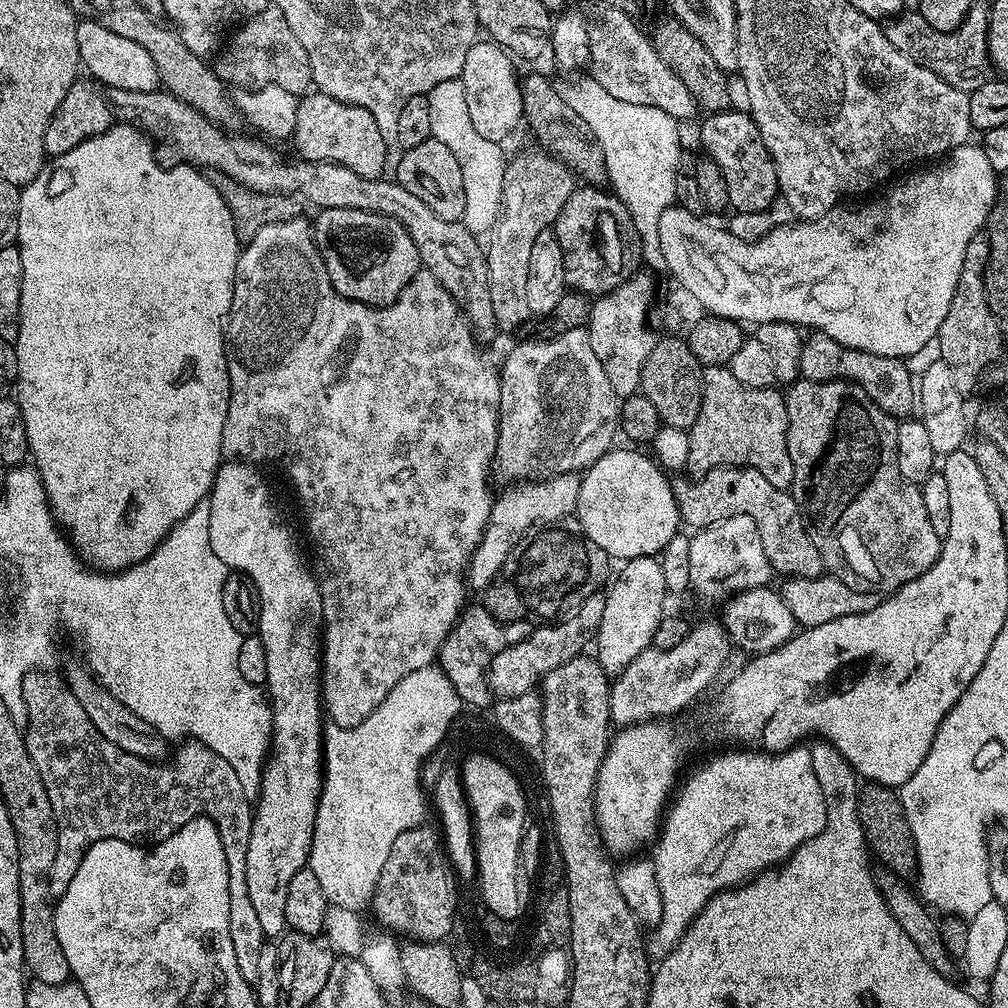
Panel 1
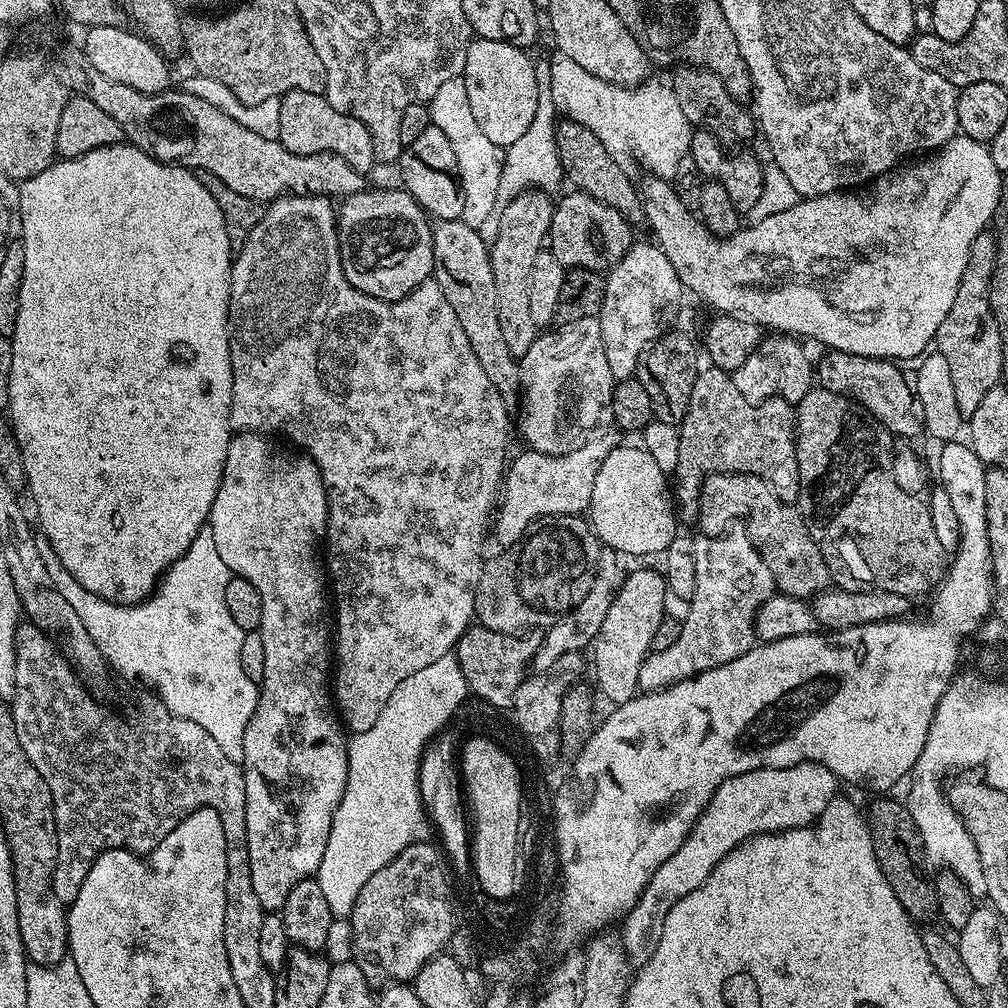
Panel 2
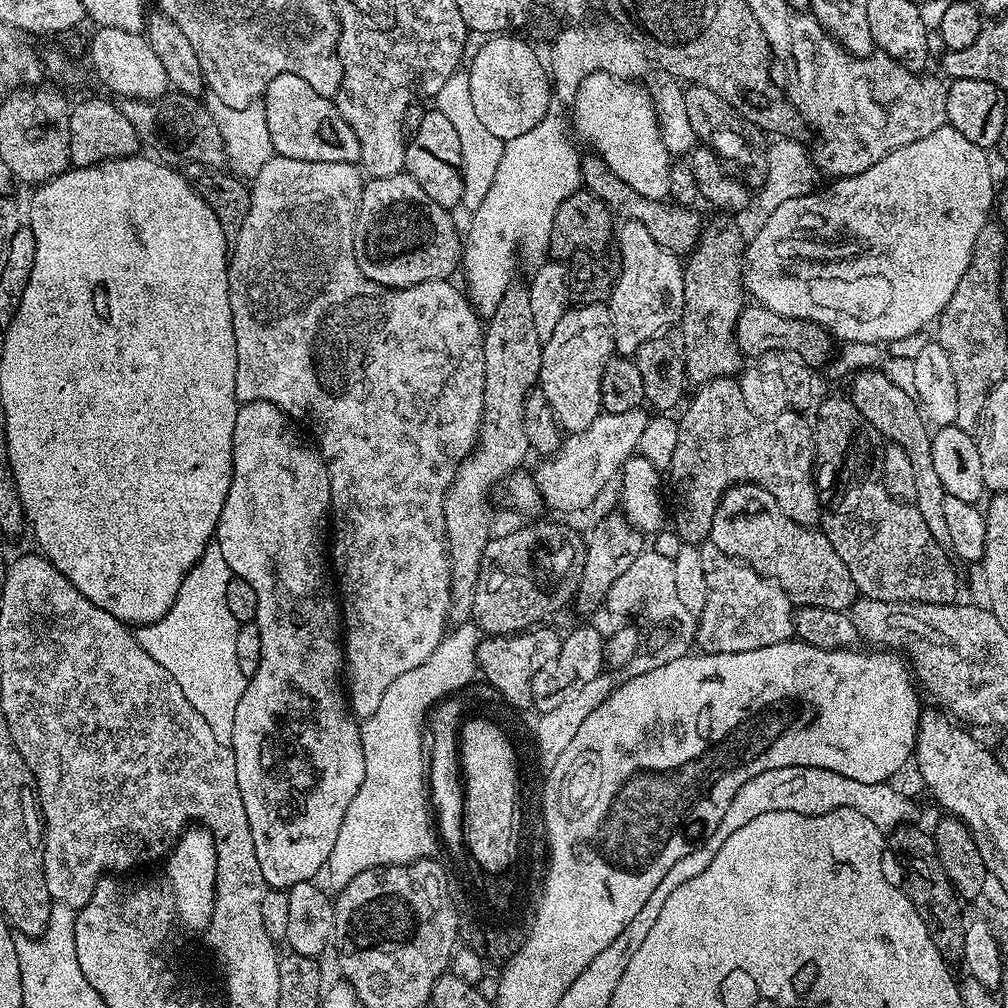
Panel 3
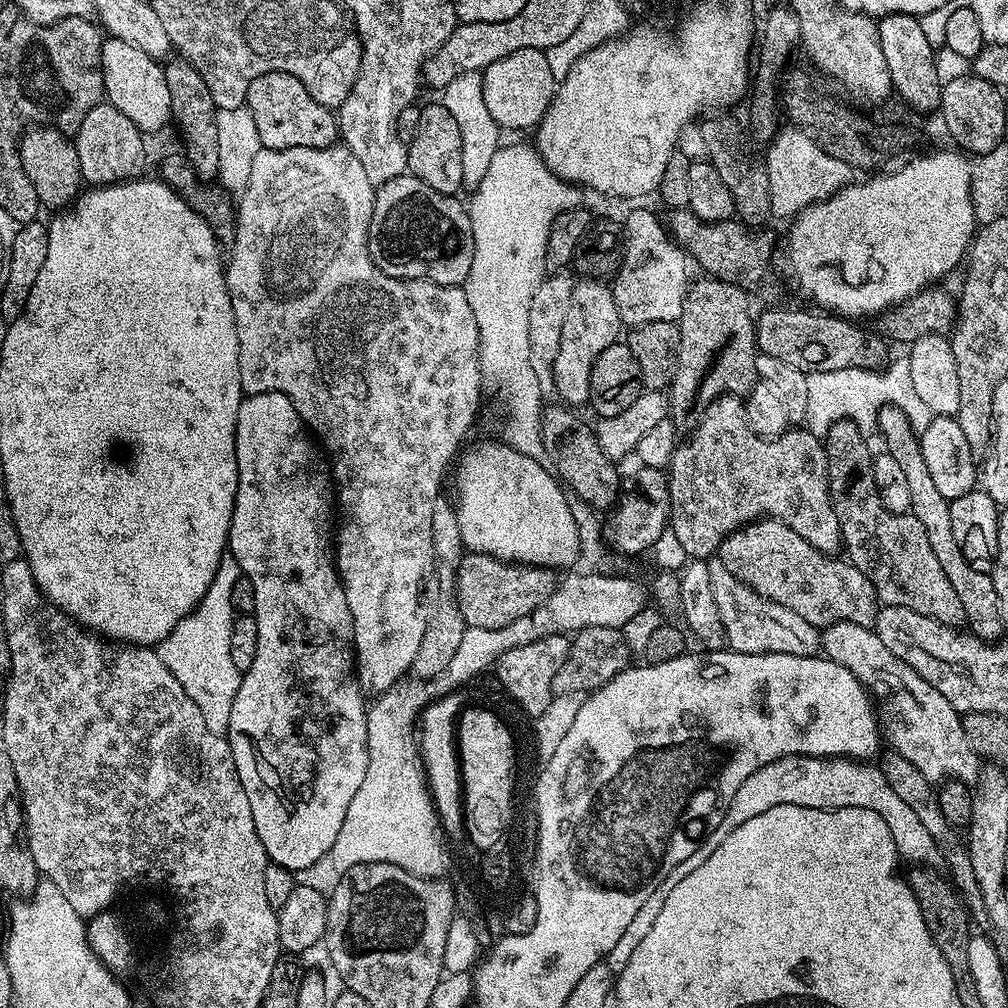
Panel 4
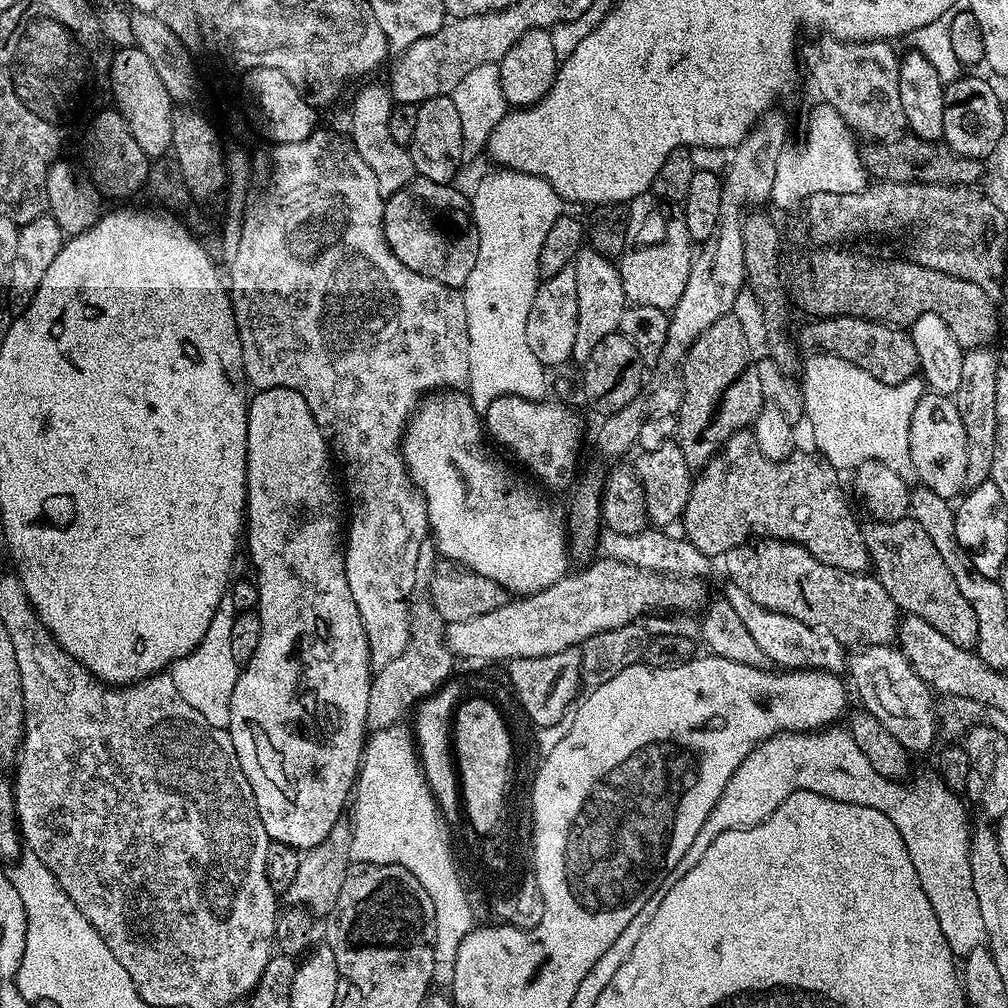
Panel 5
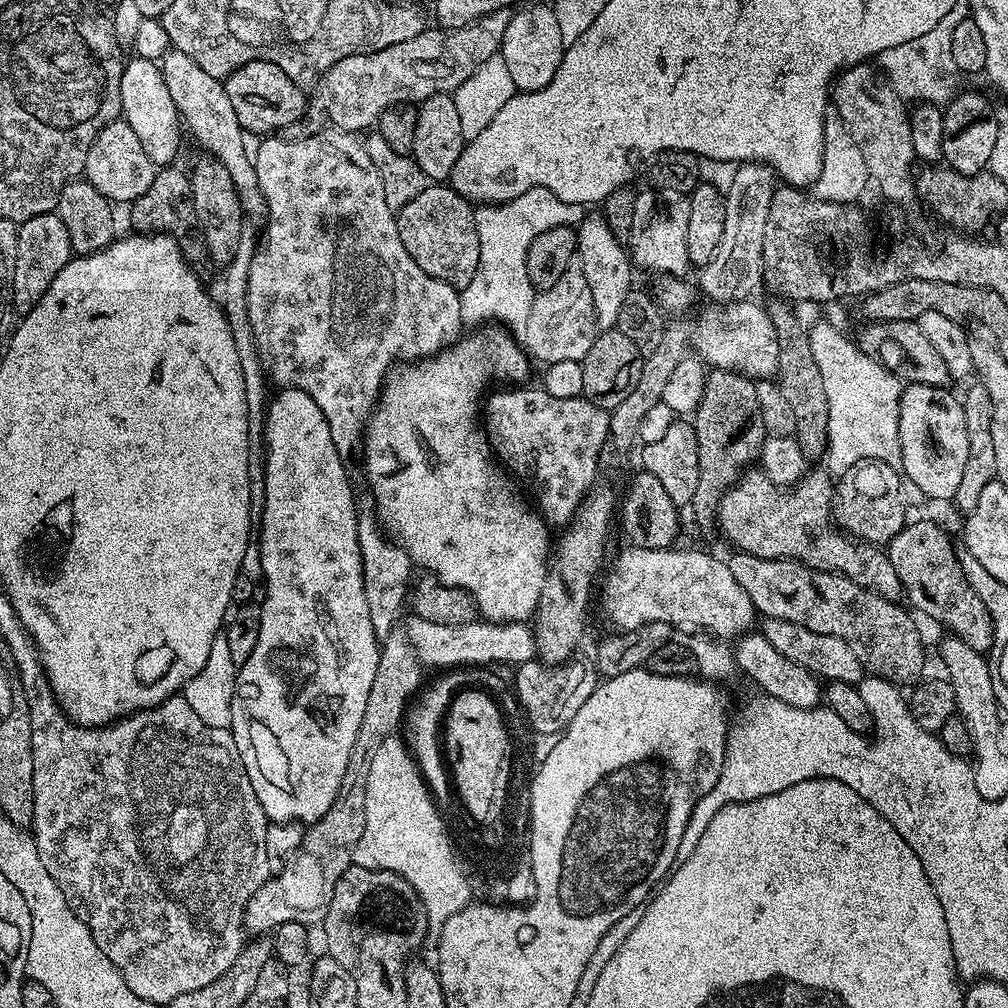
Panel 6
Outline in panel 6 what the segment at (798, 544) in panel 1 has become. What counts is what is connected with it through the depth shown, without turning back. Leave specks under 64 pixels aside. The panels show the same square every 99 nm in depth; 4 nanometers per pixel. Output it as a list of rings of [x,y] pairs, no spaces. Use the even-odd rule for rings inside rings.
[[[741,551],[732,555],[736,556],[727,557],[726,560],[730,566],[730,574],[734,574],[738,586],[742,586],[746,594],[750,594],[750,602],[761,617],[794,622],[798,626],[806,626],[806,630],[814,630],[818,634],[834,634],[834,638],[842,638],[842,642],[846,642],[846,646],[850,646],[850,650],[858,654],[858,658],[869,673],[883,676],[885,680],[916,682],[925,675],[924,640],[920,637],[919,626],[916,625],[917,617],[903,603],[882,598],[850,582],[850,578],[840,576],[837,572],[815,572],[813,568],[799,564],[797,560],[767,560],[747,556]]]

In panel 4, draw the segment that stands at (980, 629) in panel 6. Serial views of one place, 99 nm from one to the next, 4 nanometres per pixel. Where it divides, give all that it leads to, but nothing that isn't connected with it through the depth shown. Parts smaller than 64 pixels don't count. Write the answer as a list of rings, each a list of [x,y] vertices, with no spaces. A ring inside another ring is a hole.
[[[839,420],[830,426],[826,437],[828,493],[834,514],[838,514],[838,526],[844,539],[842,548],[845,553],[848,551],[848,563],[870,578],[881,605],[914,610],[943,624],[963,625],[962,601],[950,578],[946,578],[946,570],[938,563],[922,522],[907,512],[894,514],[880,501],[880,492],[874,482],[874,452],[868,449],[863,435],[860,425],[853,420]]]

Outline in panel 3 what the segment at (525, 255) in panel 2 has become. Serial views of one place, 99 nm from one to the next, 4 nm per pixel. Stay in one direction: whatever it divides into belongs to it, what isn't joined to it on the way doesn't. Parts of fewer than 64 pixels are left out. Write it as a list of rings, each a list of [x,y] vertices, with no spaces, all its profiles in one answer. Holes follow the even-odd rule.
[[[527,287],[508,288],[506,294],[502,294],[502,302],[498,302],[498,310],[487,317],[484,328],[484,413],[480,419],[480,439],[470,455],[460,463],[442,506],[444,538],[448,542],[452,595],[450,620],[453,625],[467,624],[472,620],[482,550],[486,550],[494,532],[492,516],[488,513],[488,491],[495,486],[499,476],[507,478],[517,471],[523,465],[520,463],[524,455],[530,452],[522,430],[521,410],[525,398],[538,384],[541,347],[538,330],[534,330]]]

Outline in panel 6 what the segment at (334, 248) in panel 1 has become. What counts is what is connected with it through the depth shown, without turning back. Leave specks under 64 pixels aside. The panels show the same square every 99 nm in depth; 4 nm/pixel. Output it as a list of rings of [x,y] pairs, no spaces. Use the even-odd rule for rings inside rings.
[[[432,182],[423,188],[406,206],[395,213],[398,238],[406,246],[406,254],[434,278],[446,282],[451,288],[470,286],[474,270],[478,270],[478,226],[473,201],[460,196],[444,182]]]

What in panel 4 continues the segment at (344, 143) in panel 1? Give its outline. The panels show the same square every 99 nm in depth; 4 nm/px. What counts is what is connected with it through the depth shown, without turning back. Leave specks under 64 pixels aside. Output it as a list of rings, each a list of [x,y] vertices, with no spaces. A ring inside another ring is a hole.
[[[271,72],[254,79],[250,83],[246,106],[250,114],[254,114],[254,126],[258,126],[258,138],[263,147],[274,150],[294,146],[328,148],[337,143],[337,113],[322,106],[322,102],[318,102],[310,90],[306,90],[306,86],[290,74]]]

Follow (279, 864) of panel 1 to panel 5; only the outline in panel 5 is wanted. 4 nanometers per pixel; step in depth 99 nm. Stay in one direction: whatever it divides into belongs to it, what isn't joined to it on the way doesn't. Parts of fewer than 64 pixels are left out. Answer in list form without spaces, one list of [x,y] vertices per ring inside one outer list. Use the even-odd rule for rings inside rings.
[[[289,388],[259,389],[248,402],[246,438],[248,439],[246,548],[248,544],[248,556],[256,567],[254,581],[260,595],[258,615],[262,622],[262,638],[258,642],[258,650],[254,650],[254,658],[250,658],[250,662],[239,669],[234,694],[230,694],[230,722],[227,729],[232,736],[238,762],[242,762],[242,774],[246,774],[246,782],[250,782],[250,790],[254,794],[262,826],[266,826],[269,841],[285,844],[297,850],[307,850],[318,846],[318,842],[322,842],[322,838],[330,834],[333,826],[341,823],[343,816],[340,815],[343,812],[345,815],[349,807],[350,793],[353,791],[356,777],[360,774],[360,759],[364,756],[368,728],[366,706],[370,702],[374,669],[366,642],[366,630],[362,626],[362,614],[358,614],[358,606],[354,606],[354,594],[350,594],[350,582],[346,582],[345,541],[342,539],[346,528],[342,523],[342,512],[340,516],[342,496],[338,491],[337,477],[334,475],[334,461],[318,422],[314,422],[314,414],[310,414],[310,406],[306,406],[306,398],[302,398],[298,390]]]

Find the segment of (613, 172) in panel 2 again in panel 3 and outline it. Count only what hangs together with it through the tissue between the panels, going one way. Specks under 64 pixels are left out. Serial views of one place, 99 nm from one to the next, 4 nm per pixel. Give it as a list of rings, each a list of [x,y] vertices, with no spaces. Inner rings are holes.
[[[595,154],[585,155],[581,159],[580,173],[584,179],[583,187],[594,193],[605,204],[613,217],[619,218],[621,221],[640,222],[642,226],[646,226],[650,238],[654,238],[654,242],[658,242],[658,246],[684,258],[700,243],[702,219],[700,220],[698,213],[692,212],[696,210],[691,207],[675,202],[651,200],[638,194],[638,190],[634,190],[634,186],[622,182],[622,178],[618,178],[610,170],[610,166],[606,166],[604,159]]]

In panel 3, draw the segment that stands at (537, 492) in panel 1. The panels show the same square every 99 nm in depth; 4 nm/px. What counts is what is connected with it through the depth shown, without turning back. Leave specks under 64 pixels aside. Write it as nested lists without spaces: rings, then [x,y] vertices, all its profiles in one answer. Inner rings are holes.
[[[643,407],[626,410],[622,414],[601,411],[600,416],[594,418],[594,422],[590,422],[590,426],[586,426],[586,430],[571,433],[553,456],[539,461],[540,465],[537,466],[536,472],[534,471],[536,489],[540,492],[541,501],[545,505],[549,504],[556,512],[580,512],[583,508],[590,507],[603,494],[604,487],[612,479],[614,481],[617,479],[623,465],[636,452],[638,438],[642,438],[648,418],[649,413]]]

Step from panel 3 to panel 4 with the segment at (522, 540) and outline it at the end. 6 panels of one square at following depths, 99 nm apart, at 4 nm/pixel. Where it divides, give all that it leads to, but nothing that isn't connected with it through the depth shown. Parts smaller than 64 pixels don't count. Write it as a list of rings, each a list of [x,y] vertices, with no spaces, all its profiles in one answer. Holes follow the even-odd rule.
[[[468,552],[456,568],[456,605],[460,607],[462,618],[469,628],[494,630],[510,626],[518,622],[518,618],[529,616],[538,606],[546,604],[557,590],[558,576],[553,569],[535,568],[532,564],[513,564],[510,560],[499,560],[481,552]]]

